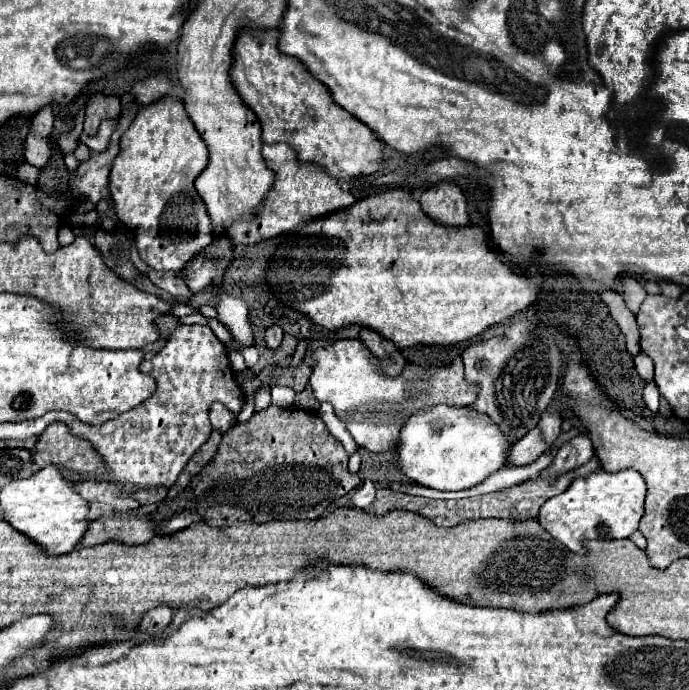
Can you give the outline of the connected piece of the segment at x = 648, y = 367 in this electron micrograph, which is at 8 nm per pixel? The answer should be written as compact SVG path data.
M640 353L640 355L635 356L633 363L636 372L646 383L654 380L654 363L646 357L646 354Z

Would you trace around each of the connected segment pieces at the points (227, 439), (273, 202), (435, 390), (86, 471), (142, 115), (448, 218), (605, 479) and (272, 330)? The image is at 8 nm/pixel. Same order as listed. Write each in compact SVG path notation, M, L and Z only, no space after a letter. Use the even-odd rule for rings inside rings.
M270 405L268 409L254 413L244 425L234 425L224 433L216 457L196 475L192 483L174 501L160 503L154 513L160 519L168 517L172 509L198 509L204 515L204 523L212 527L232 527L232 523L264 523L264 521L312 521L320 517L338 497L350 493L360 485L360 477L348 473L348 455L342 443L326 429L324 421L316 413L308 413L296 407L282 409Z
M286 143L264 145L262 159L266 161L266 167L270 171L274 171L274 183L272 183L272 189L266 193L262 207L258 209L258 221L254 221L254 223L238 221L228 227L228 233L234 239L234 243L254 245L258 241L278 237L304 221L328 215L332 211L349 207L355 202L354 196L350 192L340 189L338 181L332 179L322 167L316 167L312 163L300 163L296 159L296 153L292 149L288 149Z
M336 341L326 349L316 349L312 353L314 359L314 367L312 367L312 375L310 375L310 387L314 391L314 397L318 401L328 401L334 407L334 413L344 421L348 433L352 435L352 439L356 441L358 447L364 447L368 451L380 453L380 451L392 451L396 447L396 439L400 433L400 427L404 425L404 421L424 409L424 407L432 407L432 405L452 405L452 407L472 407L472 403L476 401L476 385L468 385L468 381L464 379L464 365L462 359L456 359L450 367L430 367L424 369L420 365L414 363L406 363L406 367L402 369L402 375L398 377L384 377L382 373L376 373L376 361L372 359L372 353L368 353L366 347L358 347L352 345L352 341Z
M50 423L48 429L38 437L32 459L38 467L56 465L66 479L86 481L104 473L100 455L92 451L88 441L70 435L64 423Z
M158 101L144 107L120 139L120 153L110 173L110 195L114 211L122 225L134 233L140 259L156 271L182 271L190 259L194 259L214 241L216 229L212 227L206 205L194 187L194 179L202 173L206 163L208 149L200 139L194 123L186 115L182 101Z
M442 181L428 187L420 197L420 205L424 213L438 225L448 225L448 227L470 225L466 197L454 183Z
M594 471L586 477L576 477L564 493L548 499L540 509L538 521L554 539L564 543L570 551L586 553L584 541L630 537L638 529L638 523L644 515L644 497L646 483L638 471Z
M278 325L268 327L268 329L266 329L266 333L264 333L266 347L268 347L268 349L278 349L278 345L282 343L282 337L284 337L284 333L282 333L282 329L280 329Z

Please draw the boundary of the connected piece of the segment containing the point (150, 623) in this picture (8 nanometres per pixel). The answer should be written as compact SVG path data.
M160 605L158 609L152 609L148 611L144 617L142 617L142 623L140 623L140 629L142 633L148 633L148 635L160 635L172 621L172 615L174 611L166 605Z

